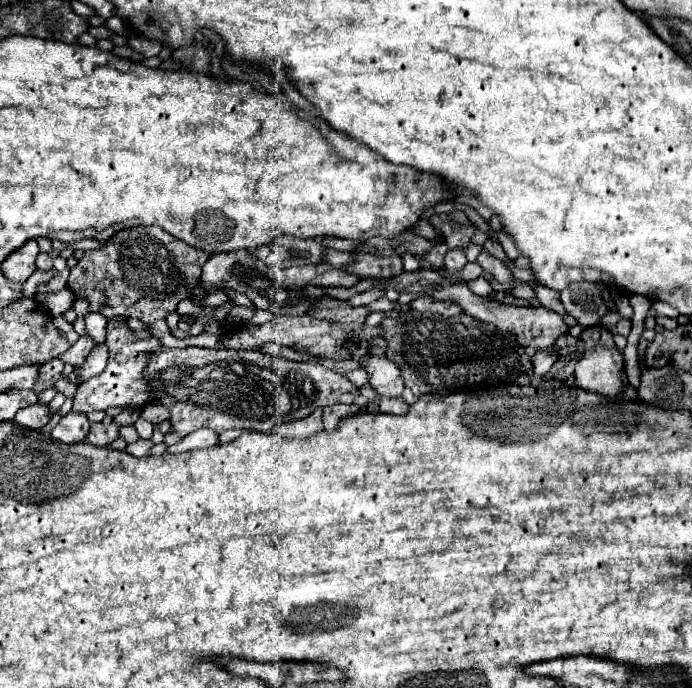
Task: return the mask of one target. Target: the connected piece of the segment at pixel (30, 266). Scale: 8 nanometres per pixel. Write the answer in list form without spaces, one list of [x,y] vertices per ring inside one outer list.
[[[30,240],[28,244],[24,244],[24,248],[18,248],[16,252],[12,252],[12,256],[8,256],[8,260],[4,260],[4,264],[2,264],[4,276],[12,282],[24,284],[36,270],[38,254],[40,254],[40,248],[38,248],[36,240]]]

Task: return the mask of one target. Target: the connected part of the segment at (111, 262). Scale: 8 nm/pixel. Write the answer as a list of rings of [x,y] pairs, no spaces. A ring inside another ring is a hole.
[[[136,226],[118,232],[102,248],[88,250],[70,270],[68,288],[76,298],[88,300],[90,312],[156,322],[176,312],[178,302],[190,298],[192,288],[202,284],[200,274],[208,258],[208,252],[168,236],[160,226]]]

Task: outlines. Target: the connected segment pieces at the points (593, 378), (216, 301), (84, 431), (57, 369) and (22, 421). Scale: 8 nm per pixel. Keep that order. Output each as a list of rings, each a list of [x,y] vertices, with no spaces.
[[[598,324],[598,326],[586,328],[580,340],[584,344],[584,354],[576,364],[576,384],[584,390],[600,392],[602,396],[620,394],[620,388],[624,388],[628,382],[626,382],[626,372],[624,372],[624,356],[616,348],[612,334],[602,324]]]
[[[212,292],[210,296],[204,298],[204,306],[220,306],[226,302],[232,302],[232,298],[226,292]]]
[[[70,412],[68,416],[64,416],[56,428],[50,432],[52,440],[56,442],[64,442],[64,444],[78,444],[84,442],[88,436],[88,428],[90,428],[90,420],[84,414],[74,414]]]
[[[50,360],[40,368],[40,376],[38,376],[38,382],[32,386],[32,390],[36,394],[40,394],[42,390],[54,386],[56,380],[61,378],[61,373],[64,368],[62,360]]]
[[[30,404],[16,412],[16,416],[12,418],[12,424],[20,426],[20,428],[28,428],[28,430],[40,430],[48,420],[50,420],[48,406]]]

